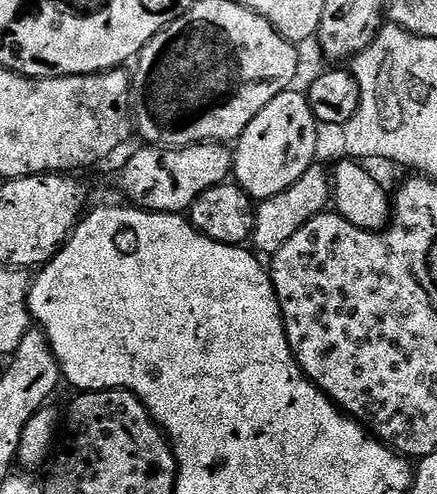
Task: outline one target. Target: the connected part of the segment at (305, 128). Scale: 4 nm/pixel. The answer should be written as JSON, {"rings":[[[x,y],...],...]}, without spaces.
{"rings":[[[295,88],[288,89],[282,95],[274,95],[254,119],[250,119],[250,127],[235,142],[234,145],[234,181],[240,188],[246,190],[253,201],[259,203],[274,195],[282,195],[286,187],[294,187],[310,167],[317,164],[316,148],[320,145],[321,126],[316,120],[307,96],[303,92],[296,93]]]}

